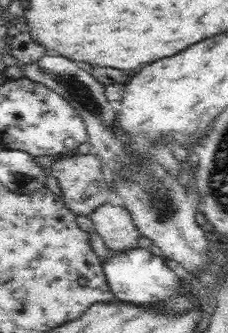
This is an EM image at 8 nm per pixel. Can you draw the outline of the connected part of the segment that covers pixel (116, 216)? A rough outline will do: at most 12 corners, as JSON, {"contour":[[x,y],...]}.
{"contour":[[102,204],[90,217],[110,253],[142,235],[124,206]]}

